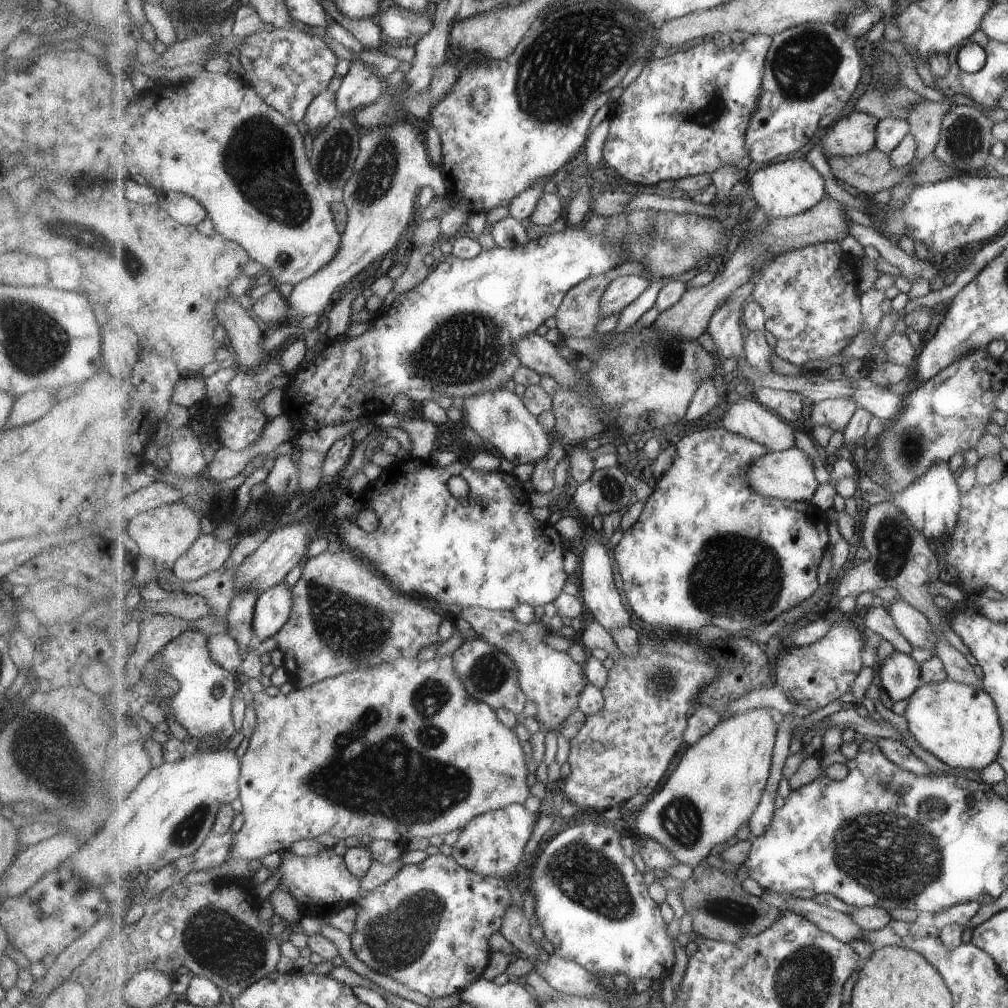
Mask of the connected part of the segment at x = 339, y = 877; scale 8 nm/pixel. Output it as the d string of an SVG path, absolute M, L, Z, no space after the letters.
M324 847L318 853L298 856L287 850L279 855L280 864L269 866L269 872L277 870L282 874L282 884L288 886L290 894L298 902L300 914L311 915L319 919L337 914L358 901L361 896L361 879L357 878L346 865L345 859L335 854L332 847Z

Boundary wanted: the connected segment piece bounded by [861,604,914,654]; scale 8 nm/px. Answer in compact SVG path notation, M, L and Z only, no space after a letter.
M877 604L870 607L863 614L861 624L881 635L883 639L887 639L897 651L911 654L914 649L914 646L905 638L905 635L896 627L895 619L887 608L881 608Z

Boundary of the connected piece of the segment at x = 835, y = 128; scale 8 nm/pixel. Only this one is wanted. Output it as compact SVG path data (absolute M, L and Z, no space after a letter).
M854 110L834 123L821 142L827 158L831 155L862 155L876 148L879 119Z

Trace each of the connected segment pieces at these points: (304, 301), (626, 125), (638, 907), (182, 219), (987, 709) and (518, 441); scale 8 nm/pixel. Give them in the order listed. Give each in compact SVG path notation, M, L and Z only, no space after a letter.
M404 119L394 127L373 129L362 135L360 153L355 163L353 176L343 188L343 202L348 208L348 221L346 229L342 232L339 252L321 270L293 287L292 292L286 298L288 304L286 318L289 322L294 321L296 314L324 315L336 299L339 288L343 288L349 280L353 280L359 272L363 272L377 258L390 256L399 244L403 232L416 222L419 209L417 196L421 194L423 188L428 187L435 195L445 196L447 194L445 174L432 162L425 141L419 142L417 134L421 133L416 125L415 122L410 123Z
M750 35L742 43L730 43L725 48L717 48L714 43L698 41L698 45L690 49L682 48L674 49L665 57L660 59L649 58L645 61L639 76L623 90L620 100L613 117L610 117L610 133L604 148L604 160L620 175L629 180L629 182L637 182L639 184L647 184L647 186L655 186L661 180L679 180L693 175L710 174L714 175L719 169L728 166L737 166L744 170L751 164L751 155L748 147L748 130L751 121L757 112L762 94L764 70L766 69L766 60L770 52L774 37L771 35Z
M582 812L583 820L577 821L576 826L565 829L550 840L530 868L528 874L532 883L526 892L533 892L536 900L532 915L542 926L544 936L554 947L555 954L583 965L601 982L612 979L633 984L643 976L653 984L657 980L657 972L659 976L671 974L675 962L673 940L667 932L669 926L661 914L659 904L649 896L649 885L645 884L643 874L625 854L621 846L621 834L611 826L601 824L597 815L601 814Z
M170 192L161 193L160 197L162 207L171 215L171 218L184 225L197 226L209 217L203 203L200 203L198 199L192 196Z
M947 679L919 687L903 713L911 736L951 769L982 771L998 760L1003 744L1001 716L994 698L984 689Z
M484 390L465 398L465 422L491 444L494 452L514 466L539 462L554 448L553 435L517 394L509 390Z

